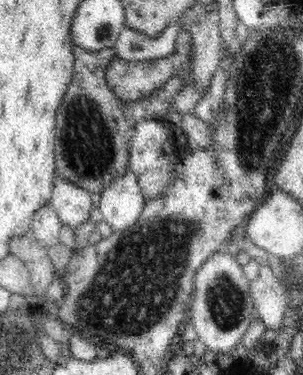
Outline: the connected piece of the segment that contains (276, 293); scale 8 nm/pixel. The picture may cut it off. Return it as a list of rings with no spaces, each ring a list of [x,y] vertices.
[[[260,266],[258,278],[250,283],[257,317],[263,320],[266,329],[281,333],[287,310],[287,294],[280,278],[275,276],[273,267]]]

